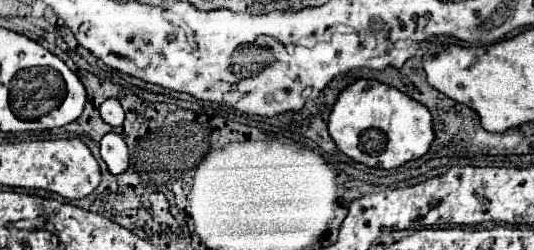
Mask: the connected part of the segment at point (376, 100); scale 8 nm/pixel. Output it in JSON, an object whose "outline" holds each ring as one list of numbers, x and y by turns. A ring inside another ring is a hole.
{"outline":[[359,79,345,87,329,115,329,135,339,151,369,167,395,169,429,151,433,141,433,117,429,109,395,87,379,81]]}

